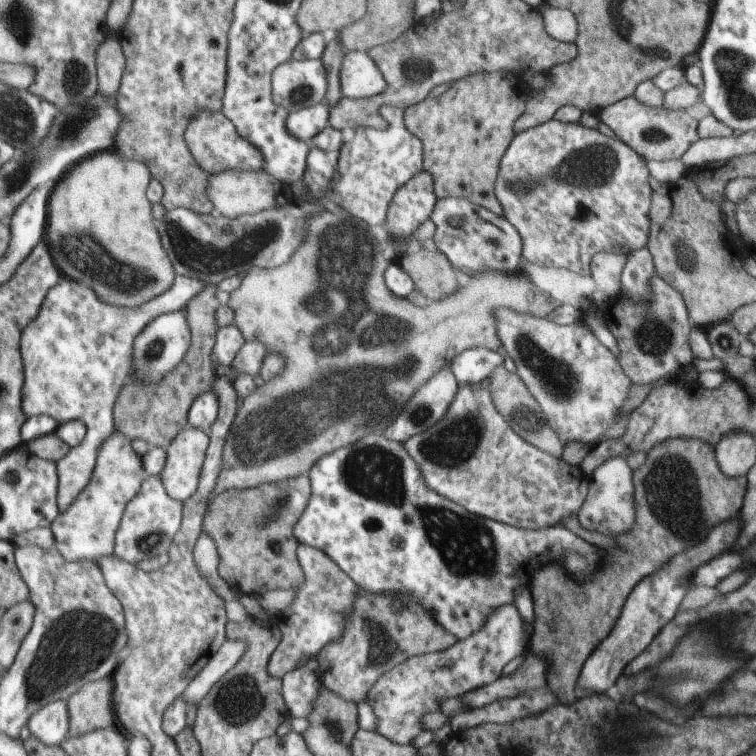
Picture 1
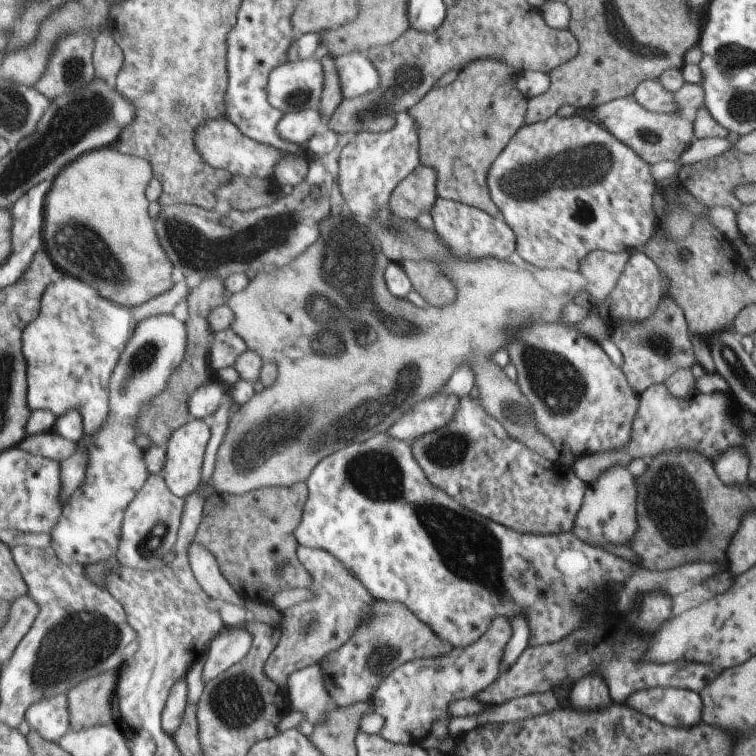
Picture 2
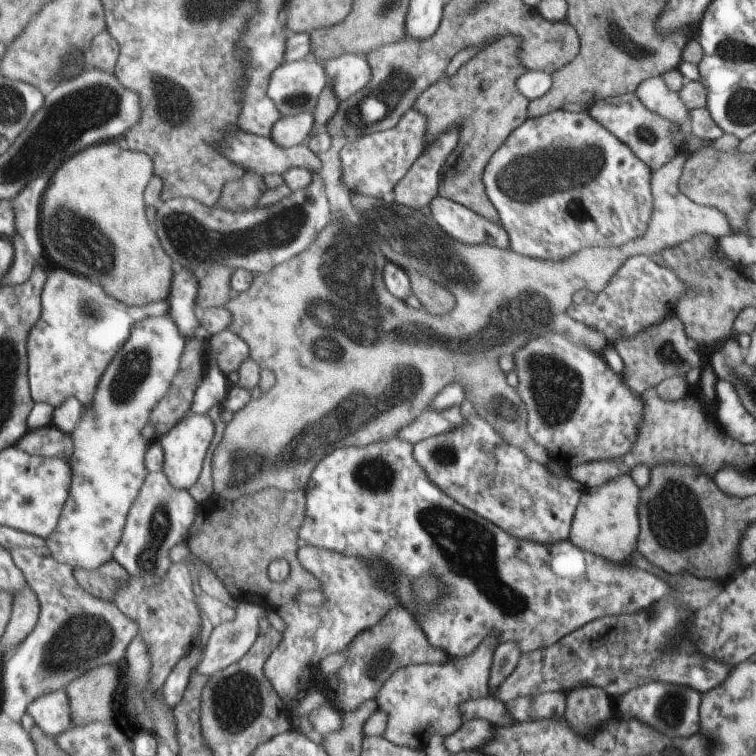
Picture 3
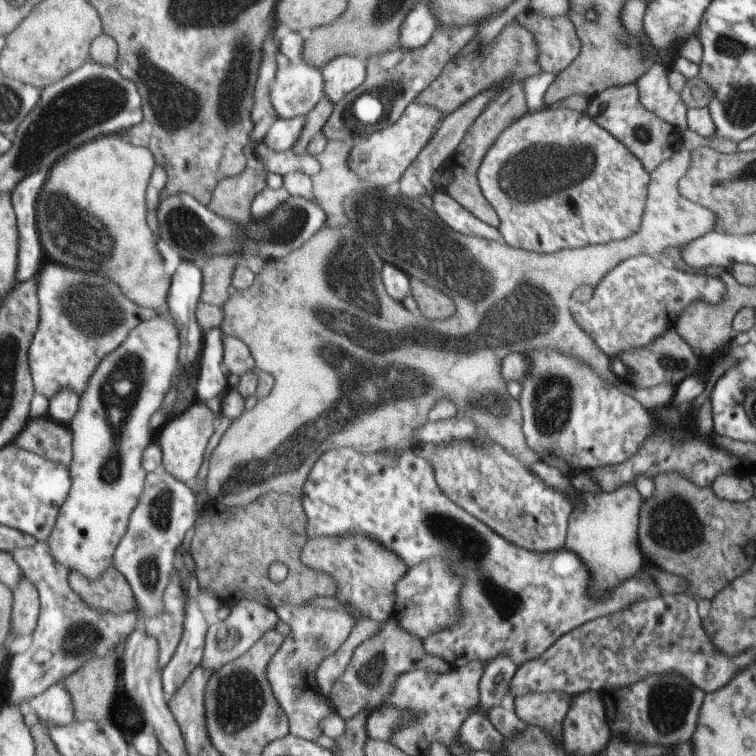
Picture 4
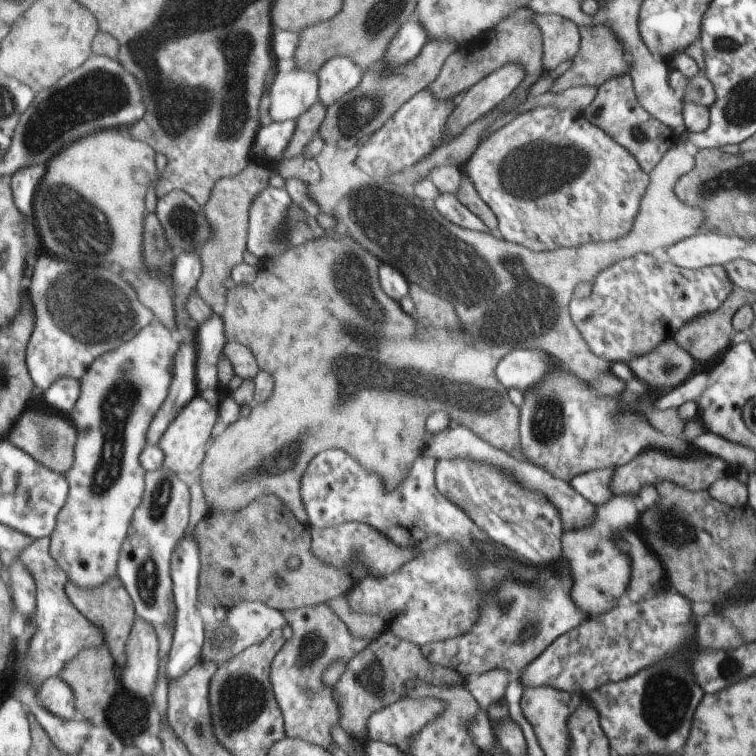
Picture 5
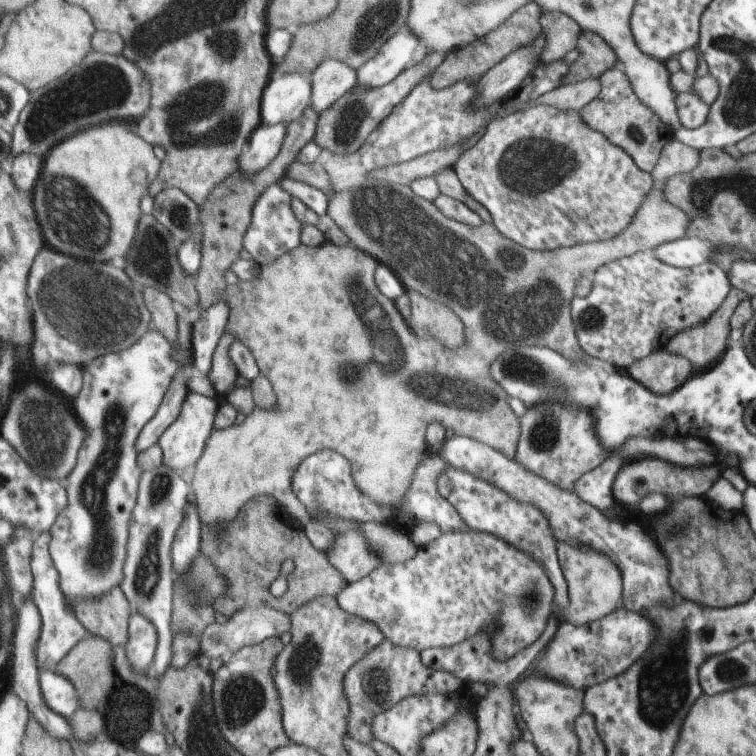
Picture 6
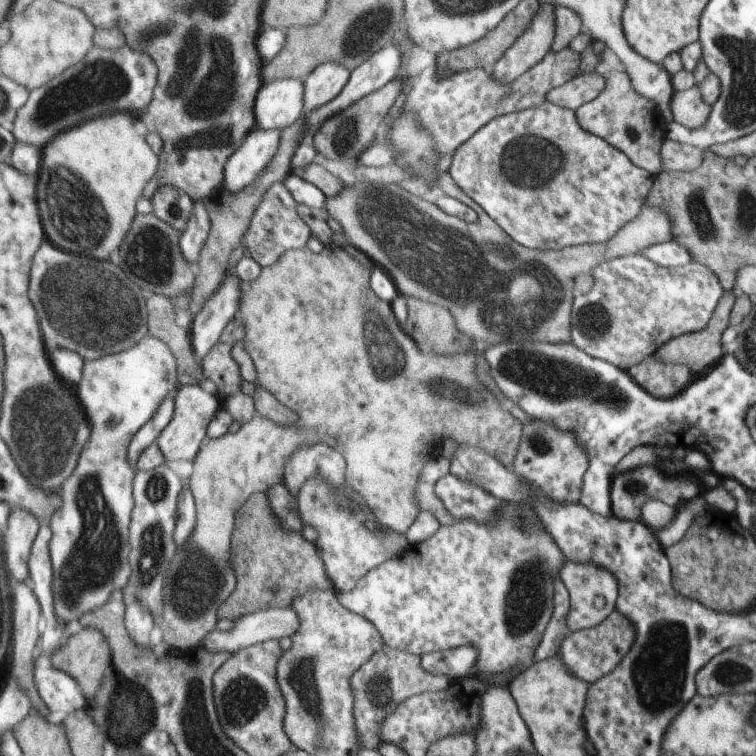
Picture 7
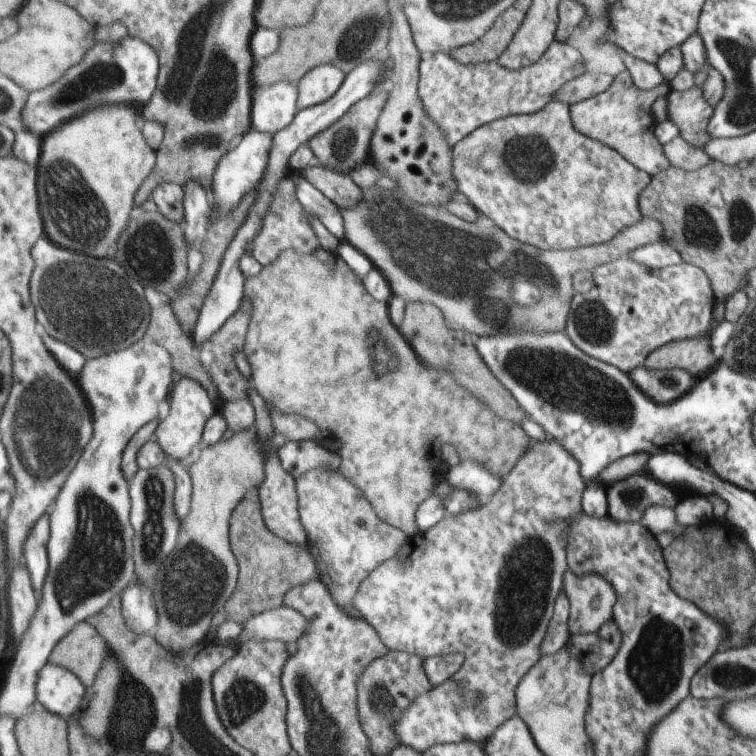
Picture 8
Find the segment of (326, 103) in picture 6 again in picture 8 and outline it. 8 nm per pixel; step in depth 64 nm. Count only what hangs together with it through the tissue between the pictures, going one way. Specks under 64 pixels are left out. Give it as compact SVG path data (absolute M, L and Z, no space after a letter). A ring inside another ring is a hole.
M323 64L307 72L299 82L295 82L299 88L299 110L307 110L331 100L331 96L335 96L345 82L343 78L347 76L335 64Z

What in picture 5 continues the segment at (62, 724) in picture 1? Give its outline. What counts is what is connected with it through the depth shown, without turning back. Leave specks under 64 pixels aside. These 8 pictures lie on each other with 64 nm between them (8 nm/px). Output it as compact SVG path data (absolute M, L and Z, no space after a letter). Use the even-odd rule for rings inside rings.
M53 678L47 680L43 690L37 694L41 704L53 714L59 716L67 722L79 720L79 710L77 710L77 696L71 684L67 684L63 678Z

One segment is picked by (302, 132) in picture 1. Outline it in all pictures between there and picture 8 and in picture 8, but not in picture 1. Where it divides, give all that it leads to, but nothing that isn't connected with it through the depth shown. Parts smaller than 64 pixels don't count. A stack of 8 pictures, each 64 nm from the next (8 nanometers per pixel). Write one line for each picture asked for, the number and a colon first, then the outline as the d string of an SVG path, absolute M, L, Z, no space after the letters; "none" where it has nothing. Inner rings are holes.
2: M313 108L297 114L285 114L279 124L279 134L283 140L307 146L311 136L323 132L325 128L327 128L327 118L319 112L319 108Z
3: M311 112L295 114L295 116L281 116L281 120L271 130L271 142L281 148L293 148L307 144L315 128L315 116Z
4: M295 116L291 120L277 118L277 122L267 130L263 140L271 150L285 152L295 146L299 136L303 134L303 128L305 128L305 116Z
5: M289 120L289 122L273 122L259 130L259 136L255 136L255 144L263 150L267 162L279 160L283 156L287 144L295 136L295 128L297 120Z
6: M275 124L275 126L259 126L249 136L247 152L239 156L239 172L253 176L255 172L261 172L279 156L279 150L283 148L283 140L287 136L289 124Z
7: M261 130L249 132L243 146L227 160L227 170L223 178L223 188L229 192L239 192L249 186L275 158L281 144L281 130Z
8: M249 130L243 140L239 140L239 144L235 148L231 148L231 152L227 152L215 170L213 176L213 186L211 186L211 198L215 200L215 210L219 216L225 216L227 212L231 212L239 200L243 200L243 196L247 192L251 192L255 188L255 184L259 184L259 180L263 178L263 174L267 172L267 162L271 156L271 148L273 148L273 134L263 134L259 130Z

